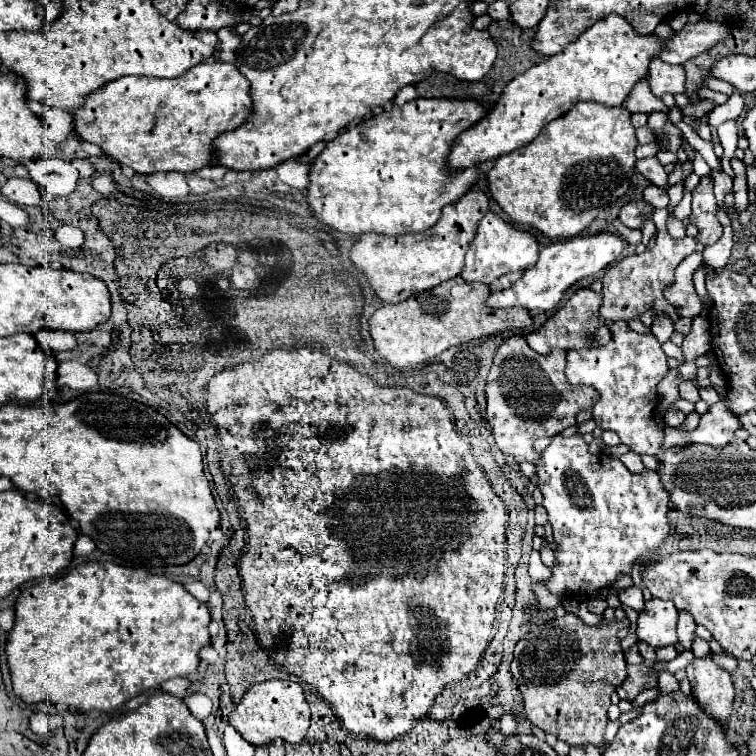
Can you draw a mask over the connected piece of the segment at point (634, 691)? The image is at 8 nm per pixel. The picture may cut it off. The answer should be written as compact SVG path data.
M646 663L642 665L628 665L628 677L626 681L616 689L620 699L632 701L640 691L656 687L656 679L650 673L650 667Z

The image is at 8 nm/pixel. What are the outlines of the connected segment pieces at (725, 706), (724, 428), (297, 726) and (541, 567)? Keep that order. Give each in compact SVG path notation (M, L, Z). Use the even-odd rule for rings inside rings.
M712 653L704 659L694 659L686 667L696 701L720 723L726 723L732 713L734 683L732 675L712 661Z
M716 403L710 407L706 415L700 417L700 425L694 431L678 431L668 429L664 451L676 445L692 445L692 443L706 443L712 447L724 447L732 437L734 431L740 429L738 419L724 407L724 403Z
M266 681L246 689L242 701L230 713L228 721L252 745L266 745L274 739L300 743L310 727L310 709L302 685L294 681Z
M532 550L529 559L528 573L534 582L543 581L551 576L551 571L542 563L540 553Z

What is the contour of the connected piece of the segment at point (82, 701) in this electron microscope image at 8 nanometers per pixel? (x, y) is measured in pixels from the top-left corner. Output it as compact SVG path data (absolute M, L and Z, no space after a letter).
M110 561L82 563L60 579L42 580L42 583L38 583L38 585L26 587L20 593L20 597L16 599L16 621L14 621L14 627L12 627L12 631L8 635L8 643L6 643L6 657L8 657L14 693L16 693L16 697L20 697L28 705L40 703L40 701L52 701L52 703L66 703L68 707L74 707L74 709L84 711L84 713L88 713L88 711L106 711L106 713L114 711L114 709L122 707L126 701L130 701L132 697L136 697L148 689L160 687L164 681L168 681L172 677L186 677L192 671L196 671L198 663L200 663L198 653L202 647L206 647L210 643L208 625L210 625L208 607L202 601L194 599L180 583L176 583L168 577L151 573L146 567L128 567L110 563Z

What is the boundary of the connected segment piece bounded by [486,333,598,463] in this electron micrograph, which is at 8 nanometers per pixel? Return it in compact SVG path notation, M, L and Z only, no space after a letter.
M514 335L506 339L498 351L494 353L492 369L486 377L486 401L488 401L488 423L492 425L492 435L500 447L502 453L514 457L516 461L538 461L538 453L534 451L534 441L538 437L552 437L576 423L576 413L582 409L582 395L588 401L596 401L598 393L594 389L574 389L568 385L566 375L566 351L564 349L552 349L548 355L538 355L532 351L524 339L524 335Z

